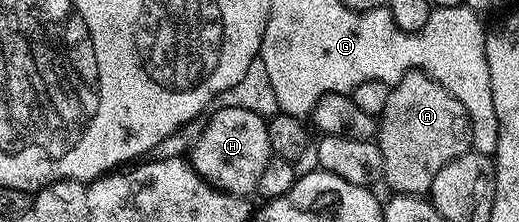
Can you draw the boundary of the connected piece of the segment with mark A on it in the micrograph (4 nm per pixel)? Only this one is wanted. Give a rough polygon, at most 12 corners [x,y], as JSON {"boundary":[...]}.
{"boundary":[[428,74],[392,83],[375,141],[384,185],[428,195],[470,153],[463,104]]}

